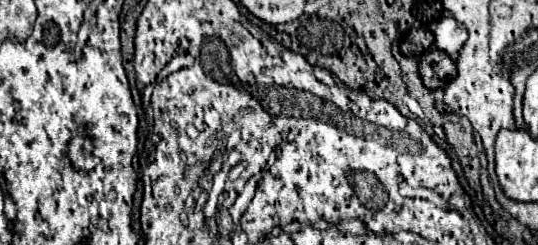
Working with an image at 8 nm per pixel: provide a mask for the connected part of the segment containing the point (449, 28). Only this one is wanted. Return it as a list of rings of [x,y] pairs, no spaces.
[[[444,17],[434,29],[434,45],[448,53],[452,59],[458,55],[466,41],[466,27],[462,27],[456,19]]]

